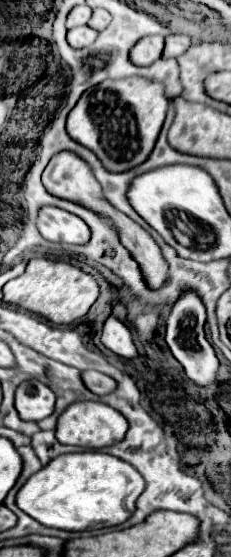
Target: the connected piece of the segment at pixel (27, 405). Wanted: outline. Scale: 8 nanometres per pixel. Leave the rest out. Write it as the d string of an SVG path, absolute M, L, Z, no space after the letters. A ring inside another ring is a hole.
M40 380L22 382L22 386L16 390L16 410L22 420L40 422L54 412L54 404L54 392Z

